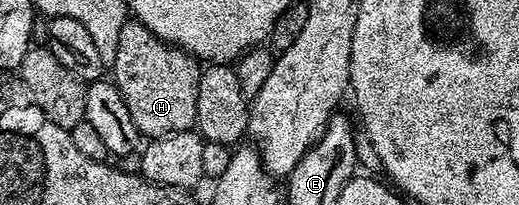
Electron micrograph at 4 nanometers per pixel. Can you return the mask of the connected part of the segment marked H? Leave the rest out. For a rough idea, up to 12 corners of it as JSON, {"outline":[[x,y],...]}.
{"outline":[[127,19],[112,71],[143,137],[197,125],[199,61]]}

